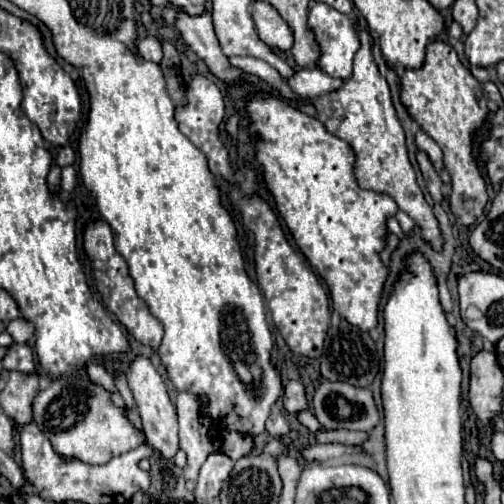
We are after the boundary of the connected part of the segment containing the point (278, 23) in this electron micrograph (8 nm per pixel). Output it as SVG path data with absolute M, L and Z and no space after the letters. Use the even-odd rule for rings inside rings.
M254 1L250 7L258 37L272 49L278 47L280 51L288 51L292 47L292 31L280 13L266 1Z

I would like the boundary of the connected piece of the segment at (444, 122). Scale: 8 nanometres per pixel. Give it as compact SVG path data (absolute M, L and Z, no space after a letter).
M432 41L426 49L424 67L404 71L402 75L402 103L408 107L408 113L418 121L418 125L440 145L444 153L444 165L452 179L450 211L460 225L470 227L484 213L488 203L486 181L474 159L472 147L474 129L480 127L488 115L480 83L460 63L456 51L448 43Z

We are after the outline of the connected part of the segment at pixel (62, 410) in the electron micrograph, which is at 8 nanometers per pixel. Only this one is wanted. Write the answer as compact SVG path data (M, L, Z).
M58 379L40 391L32 401L32 419L50 439L62 459L78 459L90 465L108 463L110 457L122 455L144 443L144 435L132 427L124 409L110 401L110 393L88 379Z

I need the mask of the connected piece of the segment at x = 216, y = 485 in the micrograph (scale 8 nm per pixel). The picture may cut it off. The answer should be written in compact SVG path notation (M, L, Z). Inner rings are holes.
M212 453L204 467L200 469L200 477L194 489L196 501L214 501L218 499L218 493L222 489L222 483L228 479L230 471L234 467L234 461L224 453Z

